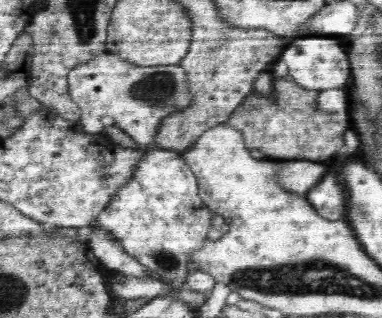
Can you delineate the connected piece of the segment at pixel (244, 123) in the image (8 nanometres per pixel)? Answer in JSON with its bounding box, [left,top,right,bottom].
[224,75,351,161]

